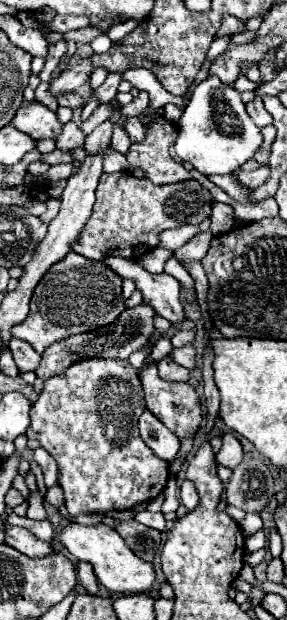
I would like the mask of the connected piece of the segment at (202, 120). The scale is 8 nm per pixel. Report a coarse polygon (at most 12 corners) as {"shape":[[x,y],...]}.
{"shape":[[200,82],[176,154],[202,174],[252,160],[262,132],[234,86]]}

